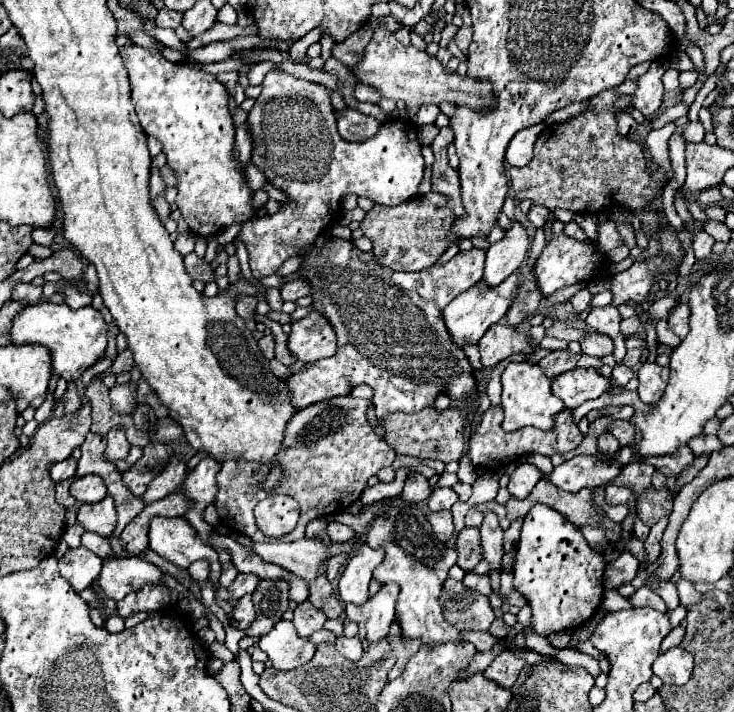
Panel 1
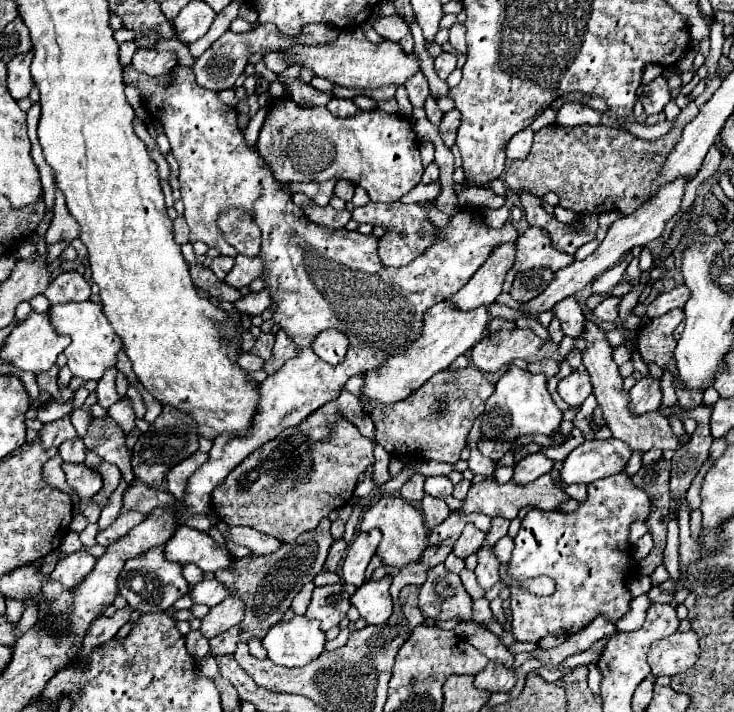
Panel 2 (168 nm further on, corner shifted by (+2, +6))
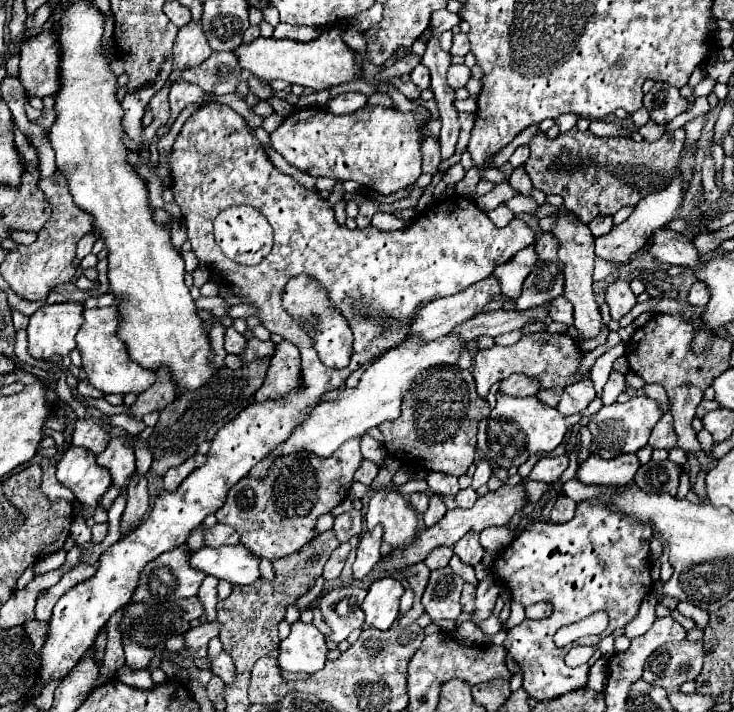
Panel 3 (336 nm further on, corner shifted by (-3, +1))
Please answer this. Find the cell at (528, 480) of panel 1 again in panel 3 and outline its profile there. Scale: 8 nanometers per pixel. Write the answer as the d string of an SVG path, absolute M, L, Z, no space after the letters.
M560 455L560 457L542 457L532 473L530 479L534 481L542 481L542 483L554 483L558 481L558 477L564 473L564 469L568 467L568 455Z

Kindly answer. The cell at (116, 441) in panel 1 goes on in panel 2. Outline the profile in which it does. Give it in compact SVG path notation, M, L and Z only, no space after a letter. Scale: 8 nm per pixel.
M121 398L119 402L115 402L115 404L109 408L109 416L121 426L121 430L123 430L125 434L129 434L129 432L135 428L135 414L133 414L131 400L129 400L129 398Z

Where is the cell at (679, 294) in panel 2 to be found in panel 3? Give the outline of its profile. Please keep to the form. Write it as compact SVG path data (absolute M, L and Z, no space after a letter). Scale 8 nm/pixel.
M700 281L694 283L692 289L690 289L690 295L688 295L688 301L690 301L690 305L700 305L700 307L704 307L704 305L710 301L710 291L708 291L708 287L702 285Z

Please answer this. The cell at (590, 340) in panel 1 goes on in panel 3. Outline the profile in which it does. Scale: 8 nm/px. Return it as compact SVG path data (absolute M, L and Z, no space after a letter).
M556 297L554 301L550 301L550 313L548 315L552 321L560 321L568 327L574 323L572 305L570 305L570 301L566 301L566 297Z

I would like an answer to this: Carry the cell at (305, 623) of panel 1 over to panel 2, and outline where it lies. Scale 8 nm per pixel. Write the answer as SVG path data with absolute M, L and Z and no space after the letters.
M329 584L329 586L319 586L313 590L311 602L307 606L305 618L309 620L319 620L321 630L327 632L329 628L337 626L341 618L349 610L349 594L343 584Z

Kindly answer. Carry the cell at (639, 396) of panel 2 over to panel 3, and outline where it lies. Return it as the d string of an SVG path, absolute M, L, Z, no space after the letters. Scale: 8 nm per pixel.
M634 397L626 403L614 403L608 407L602 407L596 415L590 417L588 429L592 433L592 443L590 443L590 453L600 455L602 459L614 459L622 453L636 453L640 447L648 443L652 427L660 421L662 413L658 405L648 399L648 397Z

